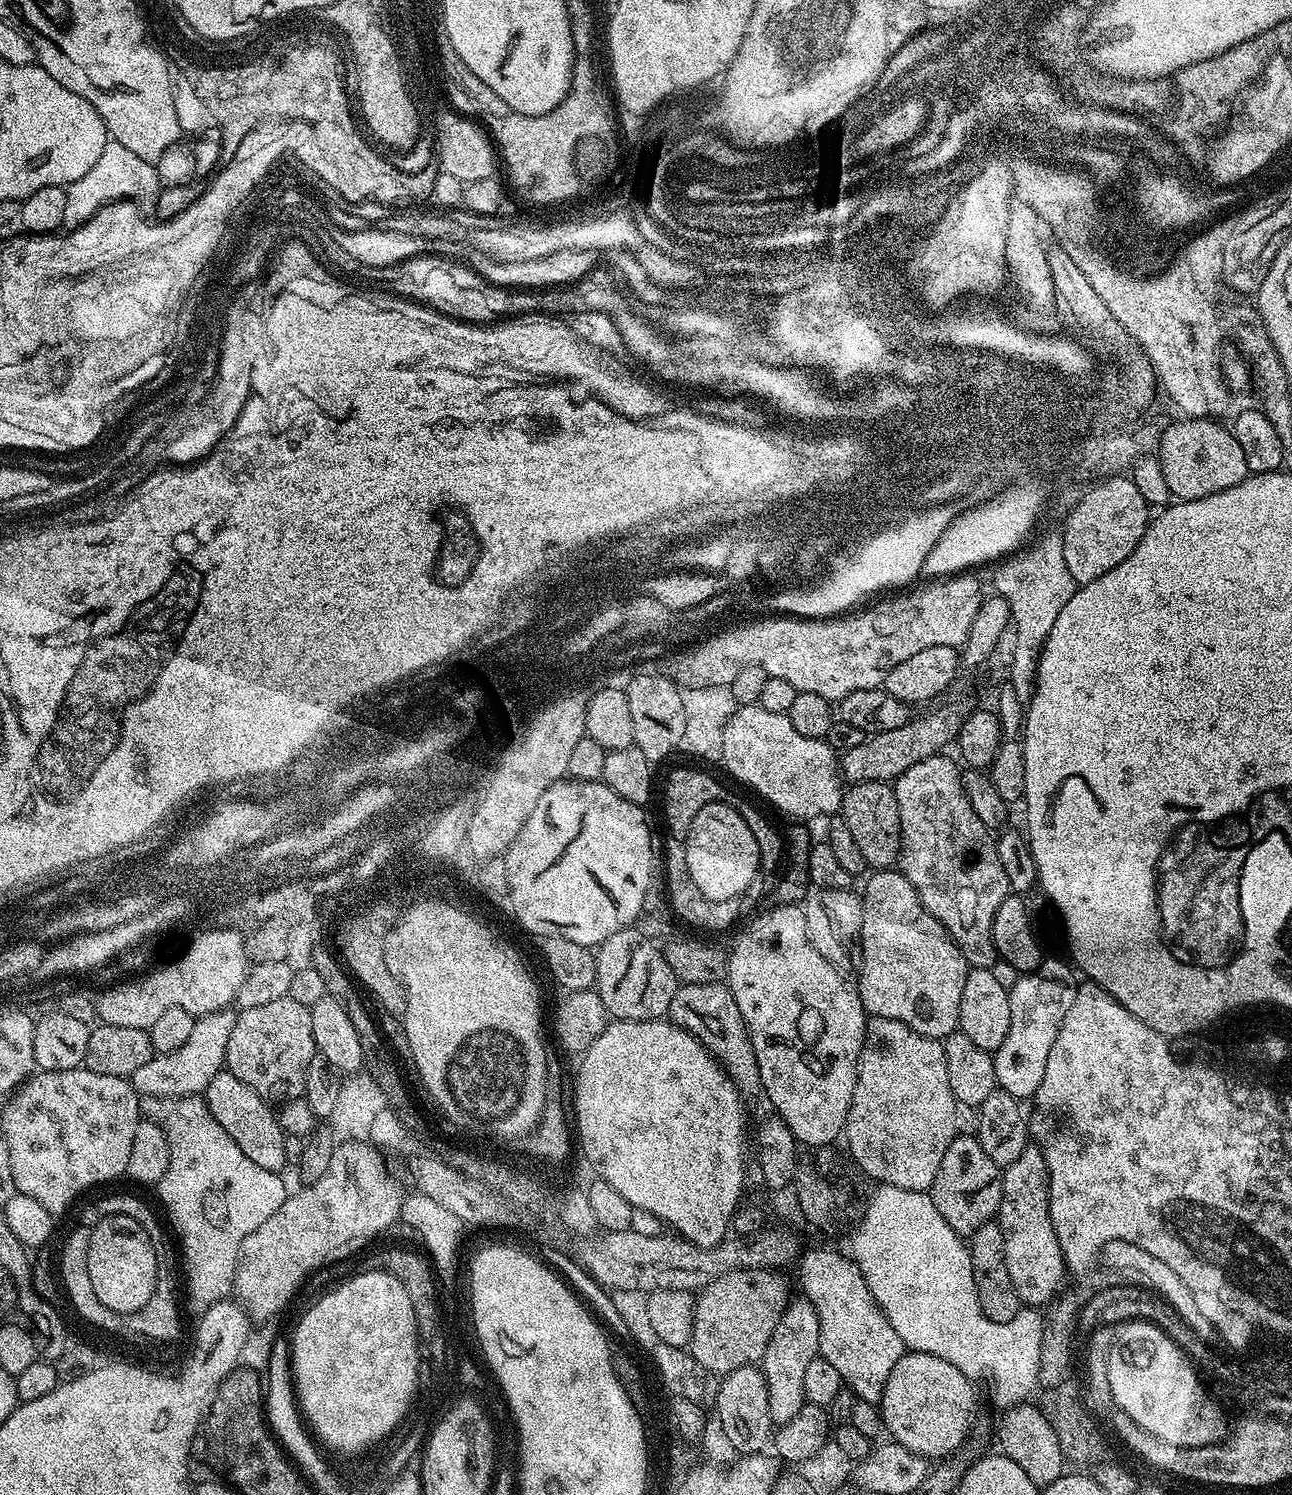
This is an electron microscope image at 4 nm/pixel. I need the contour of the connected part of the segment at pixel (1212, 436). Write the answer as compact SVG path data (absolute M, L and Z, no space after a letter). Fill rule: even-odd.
M1180 418L1177 424L1159 433L1159 450L1166 486L1180 502L1230 490L1230 486L1238 486L1241 479L1239 475L1232 476L1232 472L1243 473L1246 469L1246 458L1242 455L1242 446L1238 446L1238 438L1234 438L1225 425L1223 428L1220 422L1212 418Z

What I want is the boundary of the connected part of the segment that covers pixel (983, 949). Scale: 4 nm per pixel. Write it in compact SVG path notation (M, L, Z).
M948 754L931 756L918 766L910 766L894 781L898 810L900 811L900 859L899 871L915 886L920 900L928 913L952 935L952 941L963 952L965 960L972 968L991 968L998 959L992 937L992 916L1002 899L992 883L1001 875L996 859L996 845L993 833L979 821L971 809L967 794L963 790L961 769L956 769L957 761Z

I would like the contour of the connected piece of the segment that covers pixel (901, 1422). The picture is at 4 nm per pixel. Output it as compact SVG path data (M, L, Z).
M905 1351L904 1356L890 1372L889 1380L878 1407L884 1426L895 1443L906 1446L925 1458L948 1458L970 1436L976 1412L976 1392L973 1381L965 1378L962 1370L950 1366L942 1358L925 1352Z

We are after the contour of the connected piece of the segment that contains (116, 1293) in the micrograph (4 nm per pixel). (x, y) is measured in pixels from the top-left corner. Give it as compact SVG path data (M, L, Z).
M104 1214L98 1220L88 1234L89 1274L98 1301L122 1314L141 1311L156 1290L157 1262L151 1238L132 1217Z

